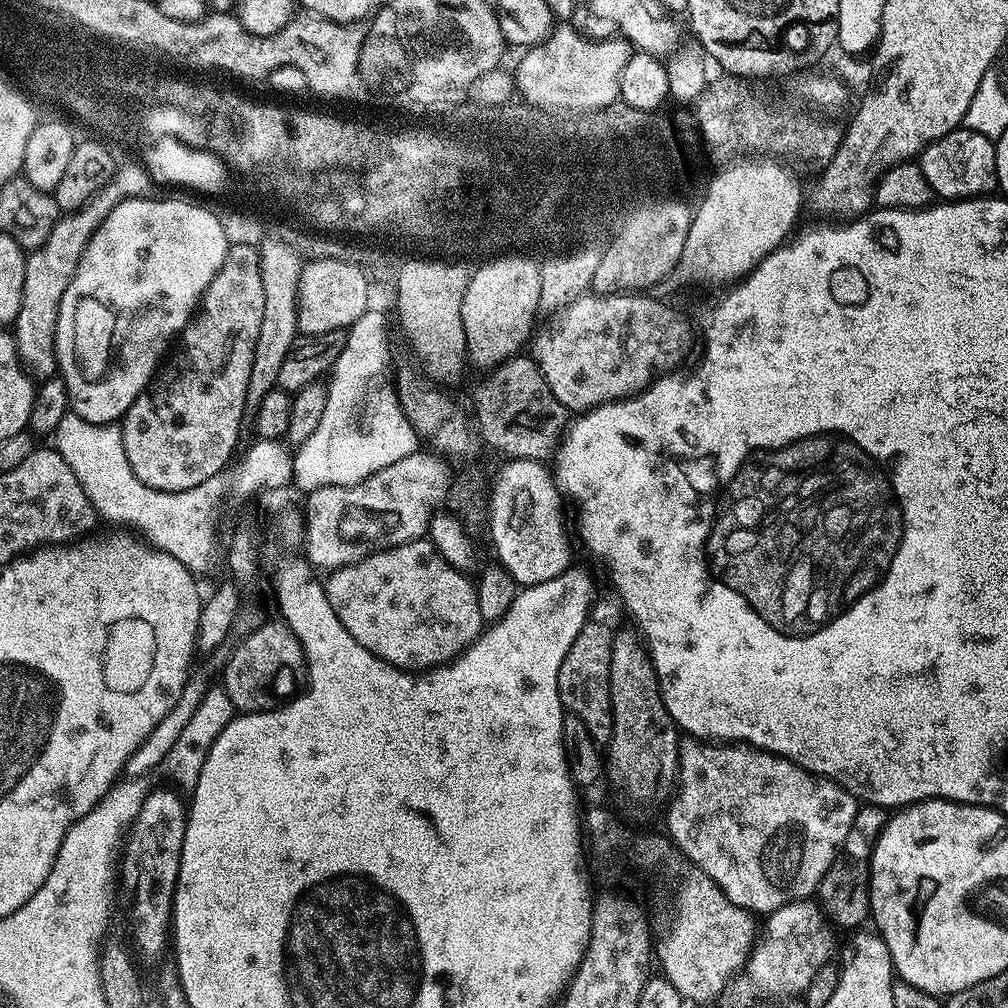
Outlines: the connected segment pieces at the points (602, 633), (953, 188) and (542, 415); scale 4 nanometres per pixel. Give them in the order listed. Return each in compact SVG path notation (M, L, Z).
M589 622L574 638L574 646L566 650L562 666L558 670L558 694L565 709L586 726L590 738L598 746L606 746L612 740L614 718L610 702L610 658L612 657L613 629L604 624Z
M963 126L923 148L918 157L918 165L922 178L944 202L984 198L995 193L998 188L995 143L990 138Z
M517 354L485 376L488 377L472 396L476 403L474 424L479 439L487 447L489 444L494 451L501 452L504 458L547 461L547 456L549 459L555 453L569 427L570 413L546 386L535 359L528 357L527 360L524 354Z

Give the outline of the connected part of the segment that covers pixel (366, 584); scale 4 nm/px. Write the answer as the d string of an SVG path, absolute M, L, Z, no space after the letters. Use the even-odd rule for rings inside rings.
M427 538L373 551L356 564L338 568L328 578L323 581L326 598L330 606L334 606L334 614L338 614L338 622L350 630L354 642L366 646L370 654L404 672L423 674L443 668L479 638L486 624L482 610L478 610L475 583L471 579L468 581L465 573L450 566Z

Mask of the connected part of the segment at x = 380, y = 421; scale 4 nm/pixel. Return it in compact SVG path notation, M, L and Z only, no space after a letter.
M369 310L358 318L358 322L347 329L344 337L344 349L336 363L330 369L332 381L327 381L328 397L326 410L322 410L322 419L318 421L318 430L310 434L296 450L293 460L295 487L313 490L320 487L346 487L362 482L386 466L394 466L401 458L417 451L418 437L410 426L406 414L396 396L394 383L394 363L392 352L388 349L388 336L384 333L384 316L375 310Z

